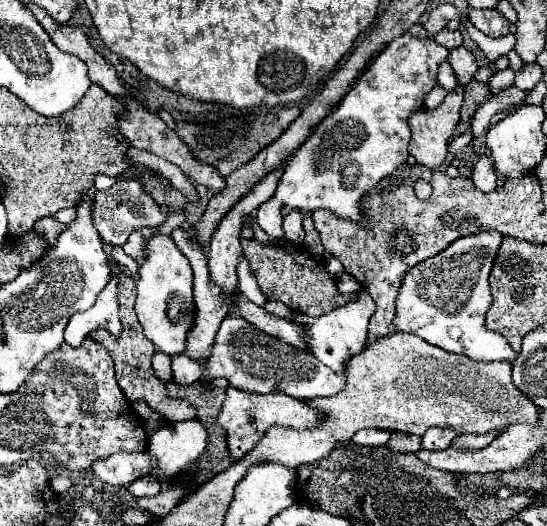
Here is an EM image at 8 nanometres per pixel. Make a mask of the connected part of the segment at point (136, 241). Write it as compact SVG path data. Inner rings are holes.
M134 230L134 234L130 234L126 246L122 246L122 250L124 250L130 258L134 258L136 262L142 262L142 258L144 258L142 248L144 248L144 236L140 234L140 230Z

